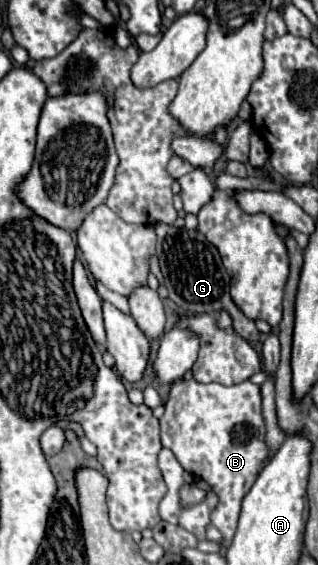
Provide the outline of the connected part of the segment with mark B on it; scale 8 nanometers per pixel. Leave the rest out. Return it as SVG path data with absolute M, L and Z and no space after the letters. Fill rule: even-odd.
M180 379L170 385L164 409L160 417L162 445L176 455L188 473L204 479L218 495L218 505L210 521L222 533L222 547L228 549L238 525L240 503L270 457L264 443L260 387L250 381L226 387L220 383Z

